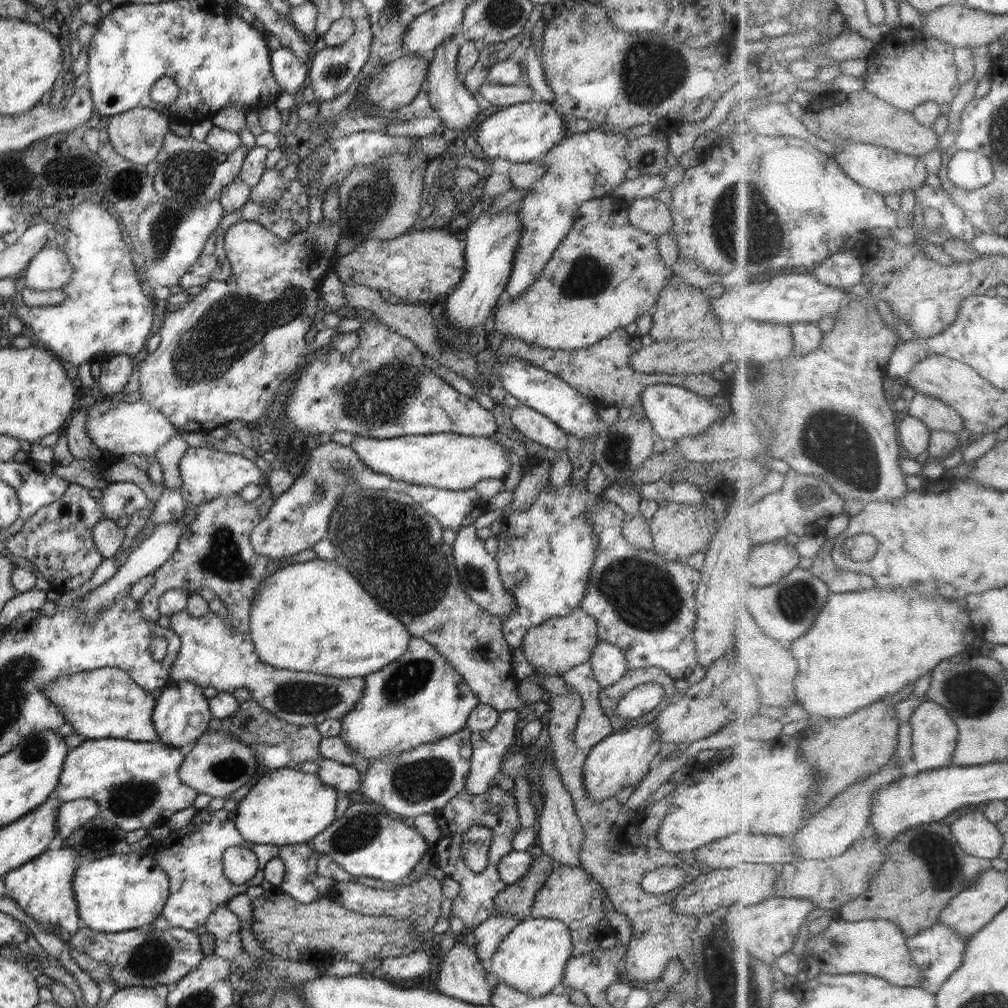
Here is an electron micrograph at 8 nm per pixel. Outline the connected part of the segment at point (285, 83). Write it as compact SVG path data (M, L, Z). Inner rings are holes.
M282 46L270 51L271 71L282 91L300 94L308 84L308 63Z

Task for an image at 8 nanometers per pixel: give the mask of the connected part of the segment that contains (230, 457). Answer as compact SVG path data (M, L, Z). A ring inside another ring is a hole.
M217 445L208 447L188 447L179 462L180 487L185 506L196 506L210 502L217 496L230 496L240 493L244 486L266 482L267 469L262 463L255 463L240 454L227 453Z

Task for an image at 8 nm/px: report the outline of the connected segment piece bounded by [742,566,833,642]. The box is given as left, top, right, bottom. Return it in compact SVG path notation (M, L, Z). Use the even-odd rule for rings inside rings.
M800 566L783 578L779 584L767 588L754 587L751 599L748 603L743 602L742 608L748 605L754 619L772 638L794 642L814 629L818 617L826 609L832 595L828 582Z

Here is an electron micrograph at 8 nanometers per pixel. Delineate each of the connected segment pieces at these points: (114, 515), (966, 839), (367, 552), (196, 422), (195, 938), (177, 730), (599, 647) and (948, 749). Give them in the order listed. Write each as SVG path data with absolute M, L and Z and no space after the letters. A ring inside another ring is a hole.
M109 483L101 491L99 503L104 519L117 519L119 517L135 517L141 508L148 504L149 497L134 483Z
M969 812L963 817L956 819L952 824L953 833L957 836L958 842L966 852L979 858L996 860L1005 849L1005 833L1001 828L989 819L986 812Z
M350 487L335 504L330 515L327 536L334 544L336 562L344 566L366 590L406 624L412 637L426 640L432 645L461 677L463 682L486 704L498 712L515 710L520 712L526 705L518 692L518 681L514 678L512 654L502 633L502 619L482 606L478 606L464 592L455 567L452 547L442 540L443 526L428 514L411 496L396 491L356 490Z
M322 217L319 224L310 223L306 230L299 232L289 238L282 240L273 232L264 228L259 222L240 222L231 226L224 234L223 248L226 254L226 261L232 265L231 277L226 280L211 280L209 283L201 285L202 291L192 295L186 302L187 305L181 310L168 313L168 318L164 320L160 328L161 342L155 352L148 353L142 366L138 368L140 375L140 401L156 407L177 430L186 430L196 433L209 433L215 428L227 425L232 420L241 420L243 424L252 424L255 420L264 420L272 410L274 410L274 397L280 388L280 384L289 376L298 372L299 368L305 365L305 355L309 354L308 341L304 339L306 332L313 326L316 314L316 305L319 297L319 284L332 268L337 260L339 242L341 242L341 230L338 224Z
M146 927L124 932L95 932L93 942L78 949L98 962L106 962L111 970L108 976L118 985L118 989L177 983L201 964L205 957L198 933L185 928L151 930Z
M170 682L163 688L161 696L155 699L155 705L152 714L152 725L158 733L158 741L162 744L168 744L180 748L184 744L195 742L198 738L208 732L212 713L209 709L208 698L202 694L204 688L196 686L193 682ZM194 714L200 714L202 722L199 726L192 726L190 718Z
M600 638L595 647L589 660L593 668L594 678L601 684L602 688L612 686L629 669L624 652L618 648L618 645Z
M928 698L916 709L911 722L914 727L915 761L920 770L934 770L952 765L962 730L958 727L958 722L954 720L950 711L938 701Z

